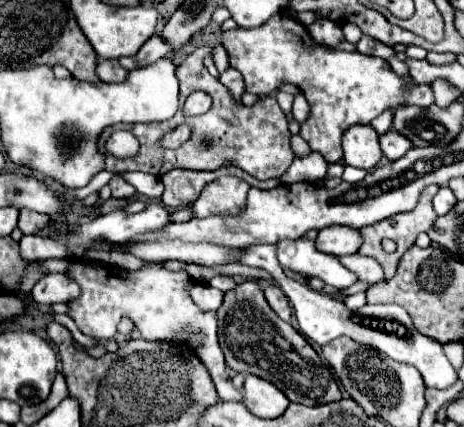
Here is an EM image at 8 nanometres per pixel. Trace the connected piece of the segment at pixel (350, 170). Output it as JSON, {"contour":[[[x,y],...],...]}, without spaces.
{"contour":[[[346,166],[344,174],[342,174],[342,180],[344,182],[360,182],[364,176],[366,176],[366,170],[354,168],[354,166]]]}

